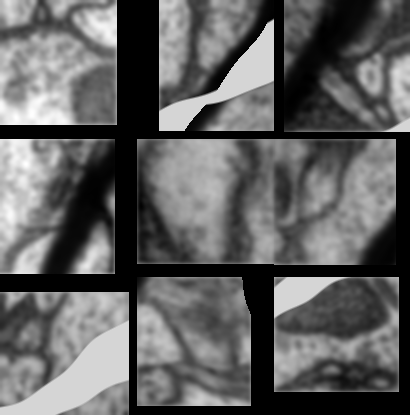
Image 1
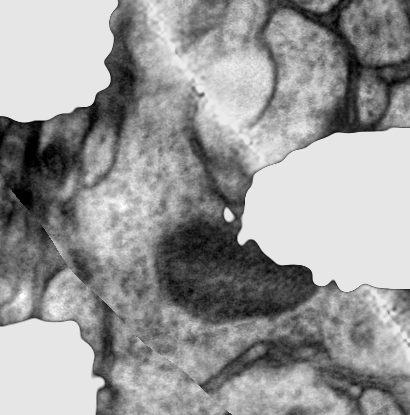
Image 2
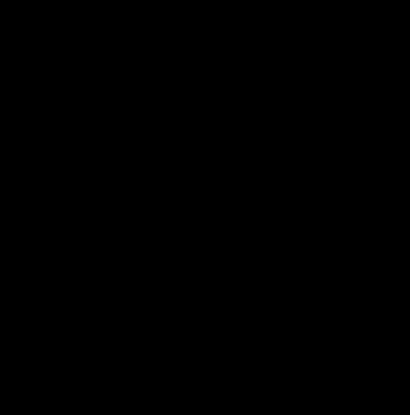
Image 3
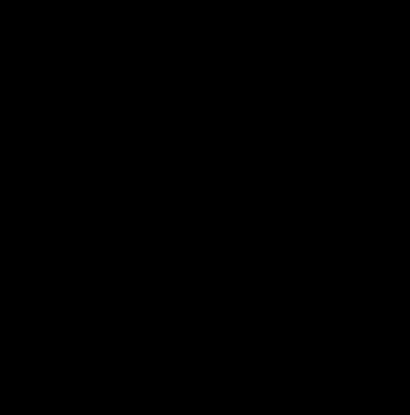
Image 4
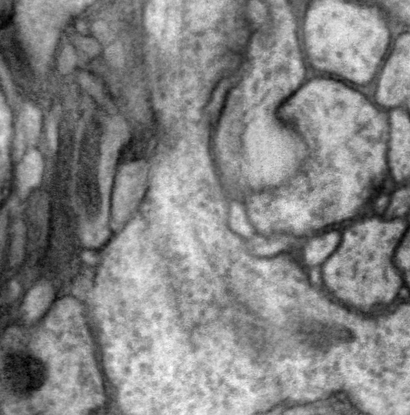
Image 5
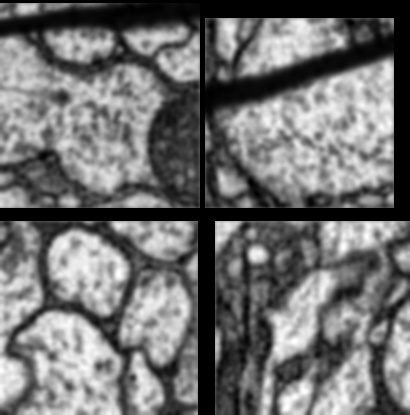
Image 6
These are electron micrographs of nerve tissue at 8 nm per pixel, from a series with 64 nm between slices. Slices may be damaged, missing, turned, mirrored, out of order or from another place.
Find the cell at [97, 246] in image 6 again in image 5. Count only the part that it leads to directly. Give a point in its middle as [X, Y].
[341, 38]

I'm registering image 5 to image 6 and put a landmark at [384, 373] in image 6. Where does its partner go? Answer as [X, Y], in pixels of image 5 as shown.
[220, 147]

